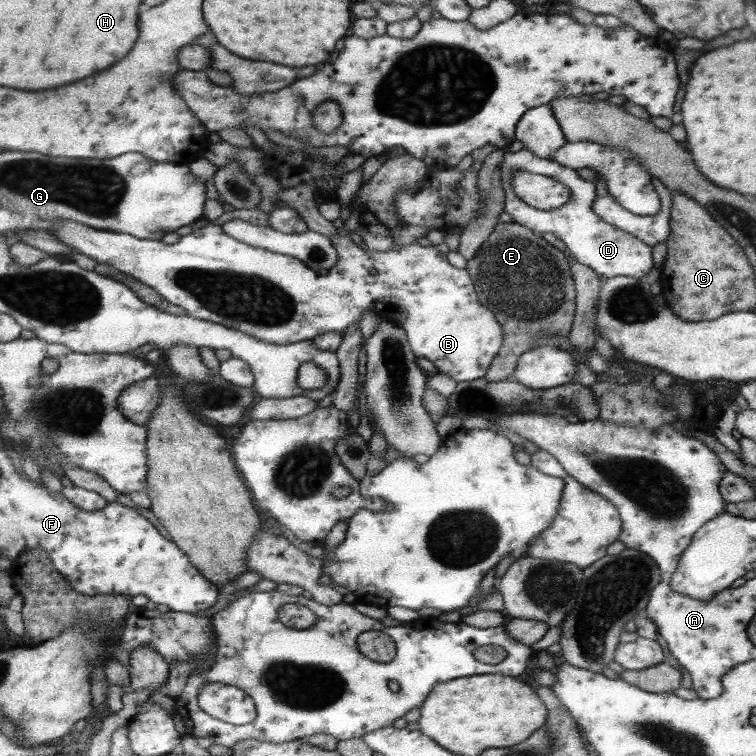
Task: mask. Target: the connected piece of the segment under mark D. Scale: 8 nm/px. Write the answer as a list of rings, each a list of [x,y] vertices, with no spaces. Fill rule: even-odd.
[[[529,150],[508,151],[503,166],[503,184],[506,191],[505,212],[512,216],[512,223],[518,223],[534,233],[540,235],[552,233],[566,246],[569,257],[574,258],[580,264],[593,268],[599,275],[607,276],[631,276],[636,279],[644,278],[654,268],[652,247],[643,244],[638,238],[620,231],[605,220],[600,219],[592,210],[596,196],[596,186],[590,181],[583,180],[576,170],[567,168],[556,160],[538,157]],[[526,170],[536,174],[543,174],[554,178],[570,191],[571,198],[560,208],[549,212],[538,211],[536,208],[525,204],[516,197],[512,191],[511,179],[514,172]]]

